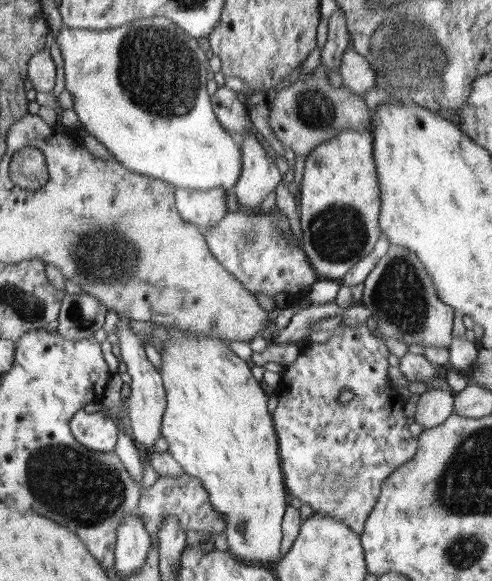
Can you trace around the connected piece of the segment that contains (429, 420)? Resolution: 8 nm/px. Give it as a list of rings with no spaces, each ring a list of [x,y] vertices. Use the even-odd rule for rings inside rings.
[[[426,391],[420,395],[416,403],[414,423],[420,423],[424,429],[432,429],[446,421],[452,415],[454,409],[454,397],[448,391]]]

